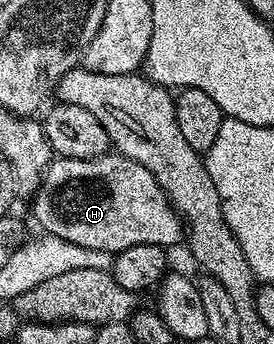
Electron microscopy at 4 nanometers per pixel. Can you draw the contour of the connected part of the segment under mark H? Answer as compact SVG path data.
M108 152L96 158L56 157L43 171L33 201L35 218L44 235L52 234L84 248L103 249L112 256L125 248L133 248L133 244L172 248L185 238L185 223L171 205L167 193L157 184L153 172L118 152Z

